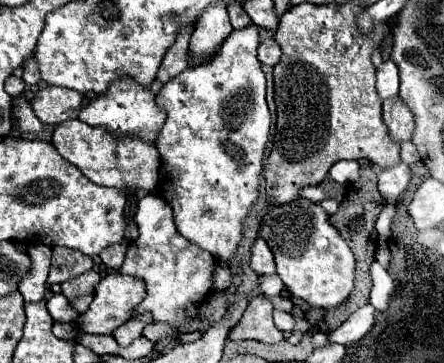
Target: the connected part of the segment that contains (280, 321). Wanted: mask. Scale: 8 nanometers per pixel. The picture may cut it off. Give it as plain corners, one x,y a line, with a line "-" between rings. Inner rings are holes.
274,309
274,325
280,329
280,331
292,331
294,327
294,319
290,313
284,313
280,309

